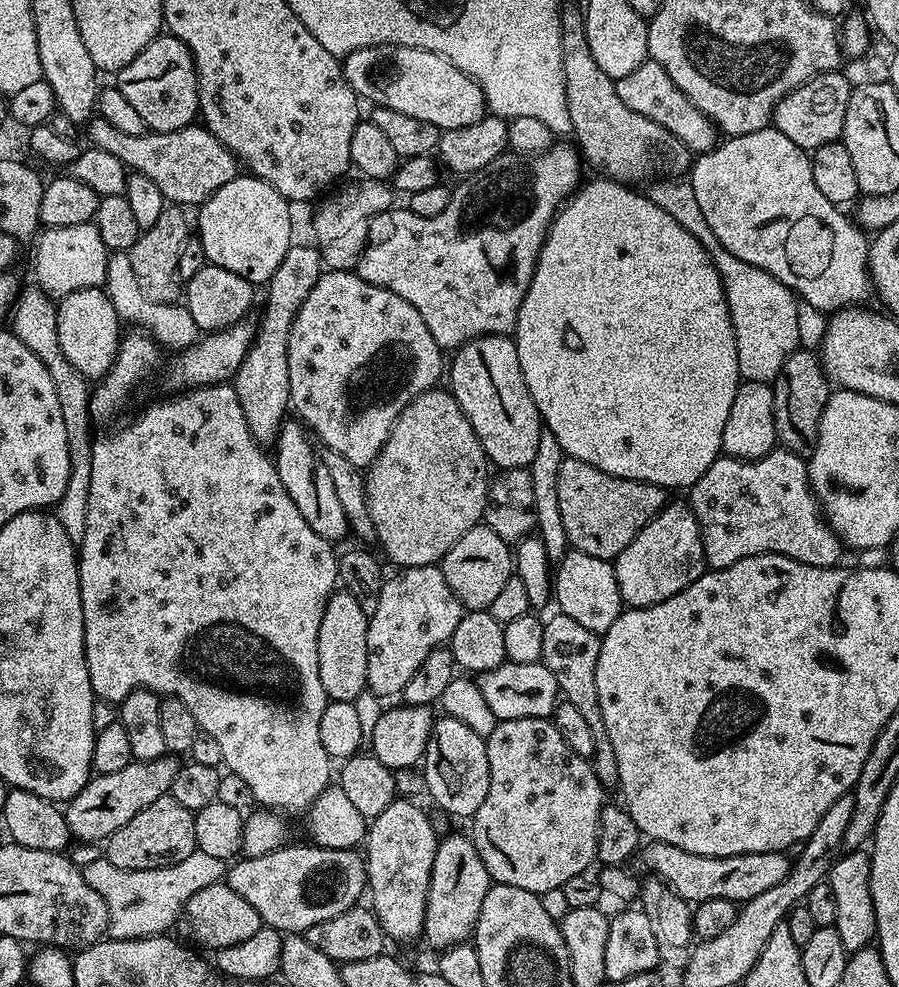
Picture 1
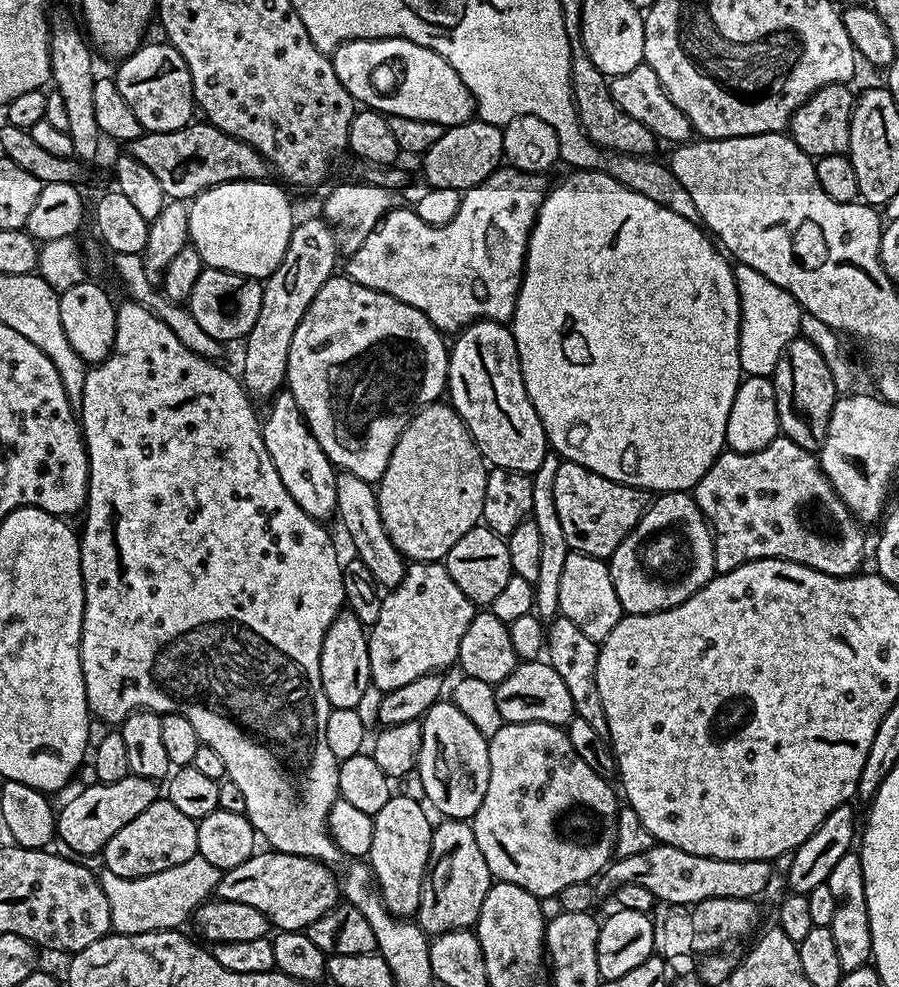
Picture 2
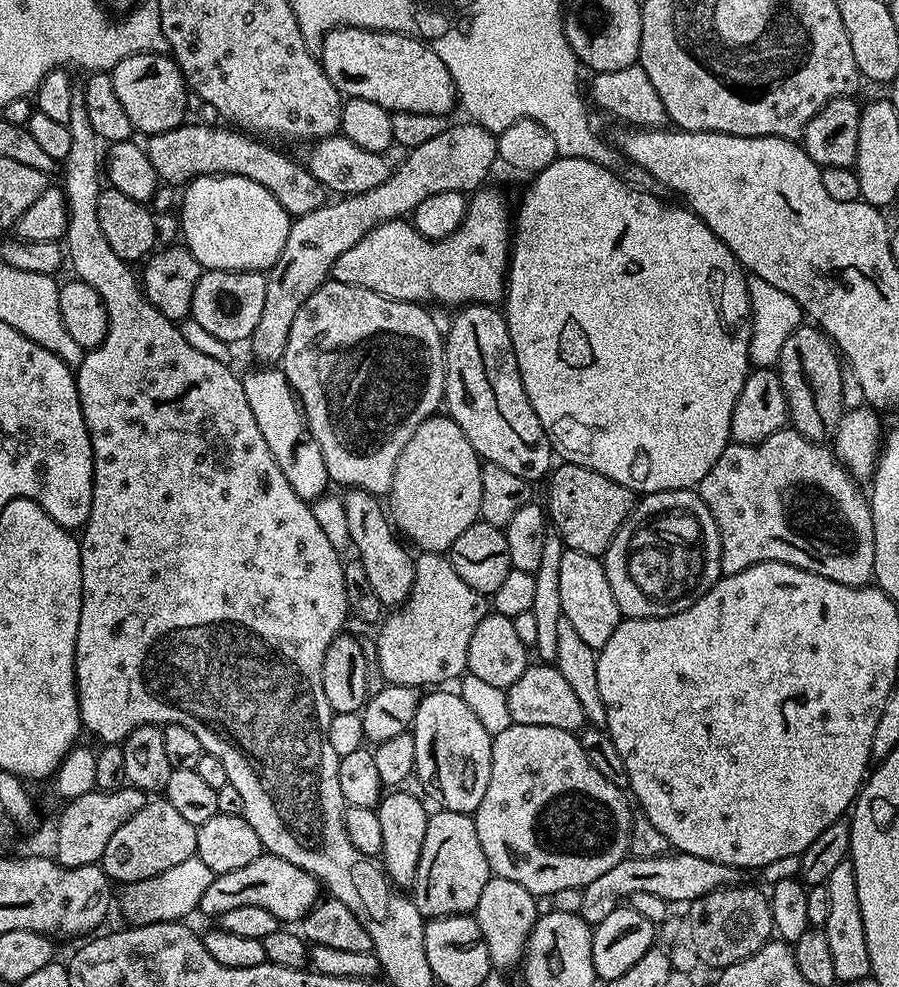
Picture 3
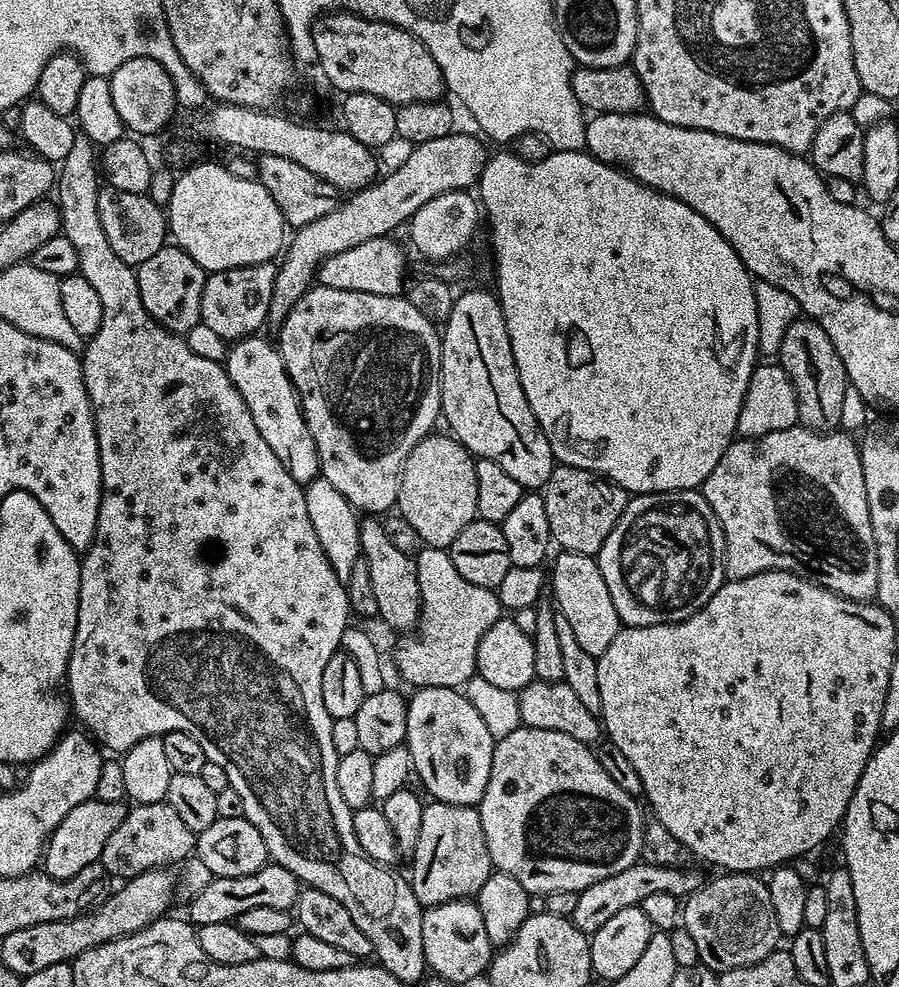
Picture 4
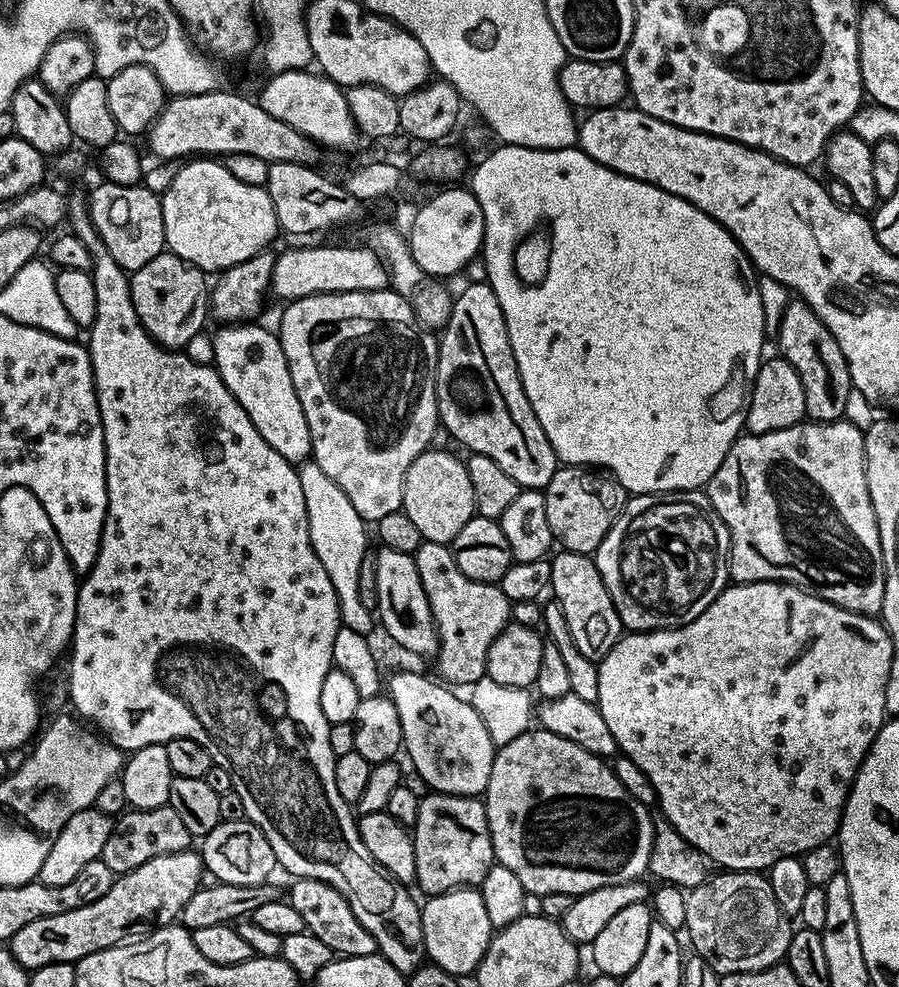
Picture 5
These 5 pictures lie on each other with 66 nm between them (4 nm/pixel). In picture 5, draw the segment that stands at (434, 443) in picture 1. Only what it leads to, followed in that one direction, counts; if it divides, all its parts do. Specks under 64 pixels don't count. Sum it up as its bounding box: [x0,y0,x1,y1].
[403,447,476,545]

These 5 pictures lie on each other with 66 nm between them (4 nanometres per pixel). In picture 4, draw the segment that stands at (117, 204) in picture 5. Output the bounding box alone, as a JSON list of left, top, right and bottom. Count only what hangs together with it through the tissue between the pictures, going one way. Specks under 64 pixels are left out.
[98,186,170,266]

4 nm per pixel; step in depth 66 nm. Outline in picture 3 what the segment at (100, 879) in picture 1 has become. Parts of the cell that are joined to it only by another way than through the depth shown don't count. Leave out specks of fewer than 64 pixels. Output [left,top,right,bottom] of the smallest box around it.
[122,856,215,927]

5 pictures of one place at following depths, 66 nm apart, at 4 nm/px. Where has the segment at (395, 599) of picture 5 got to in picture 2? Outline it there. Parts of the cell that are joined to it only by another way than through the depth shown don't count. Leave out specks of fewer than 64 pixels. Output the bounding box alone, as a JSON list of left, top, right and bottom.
[336,471,406,590]

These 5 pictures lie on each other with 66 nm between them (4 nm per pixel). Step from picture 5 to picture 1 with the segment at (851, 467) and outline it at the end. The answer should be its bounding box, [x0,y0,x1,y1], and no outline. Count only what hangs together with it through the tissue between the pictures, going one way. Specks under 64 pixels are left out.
[690,447,842,569]

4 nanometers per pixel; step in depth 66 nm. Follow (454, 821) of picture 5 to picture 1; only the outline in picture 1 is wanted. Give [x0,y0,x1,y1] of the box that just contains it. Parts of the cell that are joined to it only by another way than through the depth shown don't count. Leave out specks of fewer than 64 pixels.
[423,835,494,950]

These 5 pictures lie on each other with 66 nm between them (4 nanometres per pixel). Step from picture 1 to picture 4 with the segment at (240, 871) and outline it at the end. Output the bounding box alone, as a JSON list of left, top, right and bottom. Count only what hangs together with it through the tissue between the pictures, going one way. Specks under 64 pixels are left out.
[187,863,302,926]

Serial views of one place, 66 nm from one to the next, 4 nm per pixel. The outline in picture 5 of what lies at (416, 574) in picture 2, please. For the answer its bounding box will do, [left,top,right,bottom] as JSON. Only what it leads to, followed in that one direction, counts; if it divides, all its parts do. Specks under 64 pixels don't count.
[414,540,510,686]

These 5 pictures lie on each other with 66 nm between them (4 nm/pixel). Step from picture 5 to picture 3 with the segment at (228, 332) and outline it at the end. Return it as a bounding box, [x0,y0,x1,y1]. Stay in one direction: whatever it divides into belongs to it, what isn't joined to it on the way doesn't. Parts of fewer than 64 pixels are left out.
[242,366,330,502]

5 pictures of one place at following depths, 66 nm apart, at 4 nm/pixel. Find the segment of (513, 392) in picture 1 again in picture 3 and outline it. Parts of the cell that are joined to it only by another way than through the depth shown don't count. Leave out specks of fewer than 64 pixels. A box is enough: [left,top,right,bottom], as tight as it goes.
[444,304,554,482]

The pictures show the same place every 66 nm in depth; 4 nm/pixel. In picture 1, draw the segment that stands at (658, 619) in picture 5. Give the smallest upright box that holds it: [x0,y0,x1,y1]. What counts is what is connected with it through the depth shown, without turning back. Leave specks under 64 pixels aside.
[614,503,706,608]

